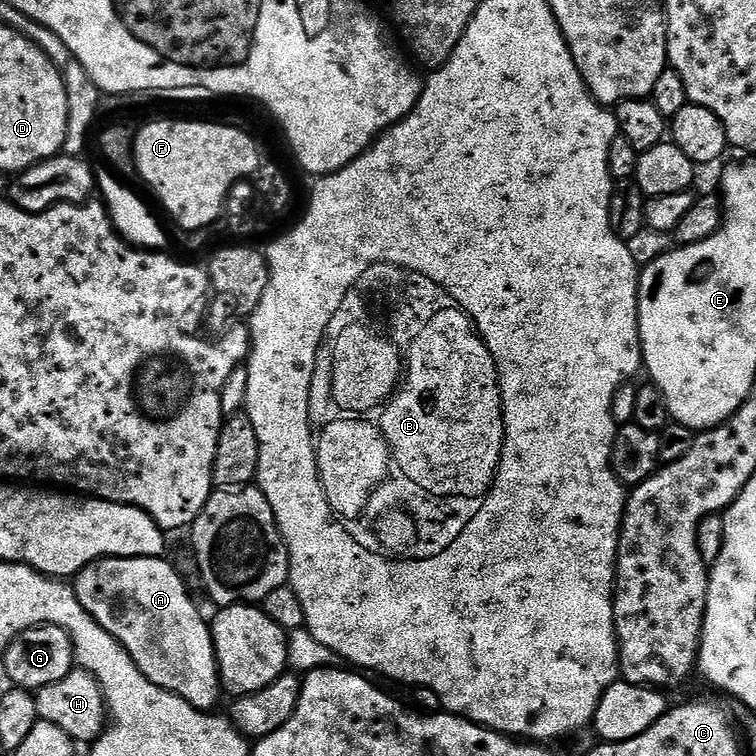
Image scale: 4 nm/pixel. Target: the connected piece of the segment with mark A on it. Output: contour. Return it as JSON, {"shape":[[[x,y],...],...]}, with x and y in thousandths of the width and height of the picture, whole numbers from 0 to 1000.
{"shape":[[[146,735],[128,742],[98,763],[101,788],[108,802],[175,868],[188,892],[204,907],[241,922],[251,934],[279,943],[291,926],[294,901],[286,874],[286,856],[280,848],[276,821],[270,820],[262,800],[254,795],[243,767],[221,746],[221,739],[204,735]]]}

